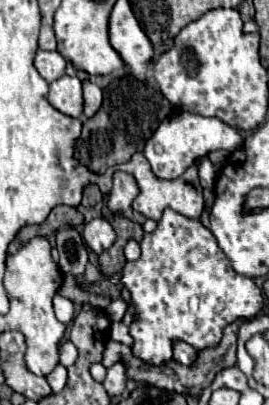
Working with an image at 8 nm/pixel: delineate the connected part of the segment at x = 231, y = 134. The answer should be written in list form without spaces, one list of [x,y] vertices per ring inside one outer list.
[[[178,112],[172,118],[166,118],[156,128],[152,138],[144,146],[144,156],[150,162],[150,168],[156,178],[174,180],[174,178],[180,178],[200,156],[206,156],[214,150],[234,152],[240,146],[242,146],[242,134],[236,128],[224,124],[222,120],[204,118],[192,112]]]

